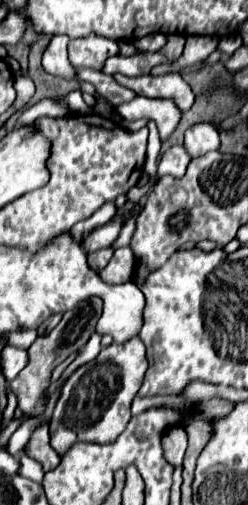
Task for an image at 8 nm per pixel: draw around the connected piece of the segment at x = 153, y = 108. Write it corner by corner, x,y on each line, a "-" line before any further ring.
135,98
127,104
117,106
117,112
129,122
133,122
133,118
153,118
157,122
161,142
165,142
175,132
175,128
181,120
181,112
179,112
179,108
175,108
173,100
137,102
137,98

